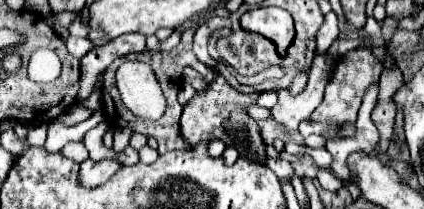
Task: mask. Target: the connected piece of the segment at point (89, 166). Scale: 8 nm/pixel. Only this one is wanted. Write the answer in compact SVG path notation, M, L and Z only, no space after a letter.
M85 160L85 162L81 162L81 168L79 168L79 184L87 186L87 188L101 186L119 168L121 168L121 164L115 162L115 160L101 160L101 162Z

